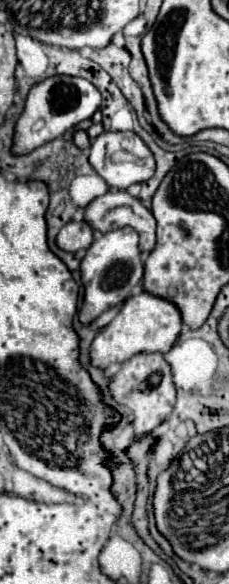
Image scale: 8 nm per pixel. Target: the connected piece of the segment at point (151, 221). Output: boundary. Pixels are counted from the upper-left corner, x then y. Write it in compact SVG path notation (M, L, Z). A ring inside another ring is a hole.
M110 189L106 195L94 199L86 207L86 221L96 231L134 227L140 235L142 251L152 251L156 245L156 219L152 211L128 191Z

